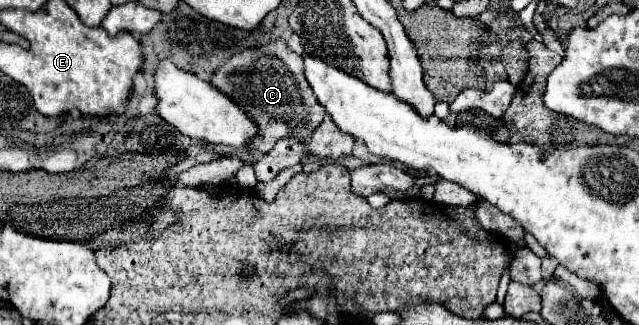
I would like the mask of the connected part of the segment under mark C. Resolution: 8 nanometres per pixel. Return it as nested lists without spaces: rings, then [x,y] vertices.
[[[273,40],[265,46],[235,54],[215,72],[211,84],[233,98],[257,122],[259,132],[251,144],[263,154],[269,152],[279,138],[297,136],[309,140],[311,132],[327,114],[325,108],[317,104],[317,98],[305,80],[303,56],[289,50],[283,40]]]

